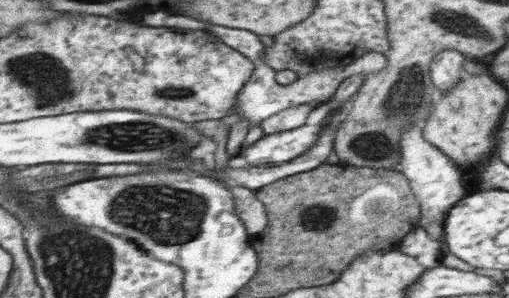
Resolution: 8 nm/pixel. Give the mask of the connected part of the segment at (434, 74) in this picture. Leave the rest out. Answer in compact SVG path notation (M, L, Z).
M443 50L431 60L431 81L439 92L450 90L461 78L463 57L455 50Z

